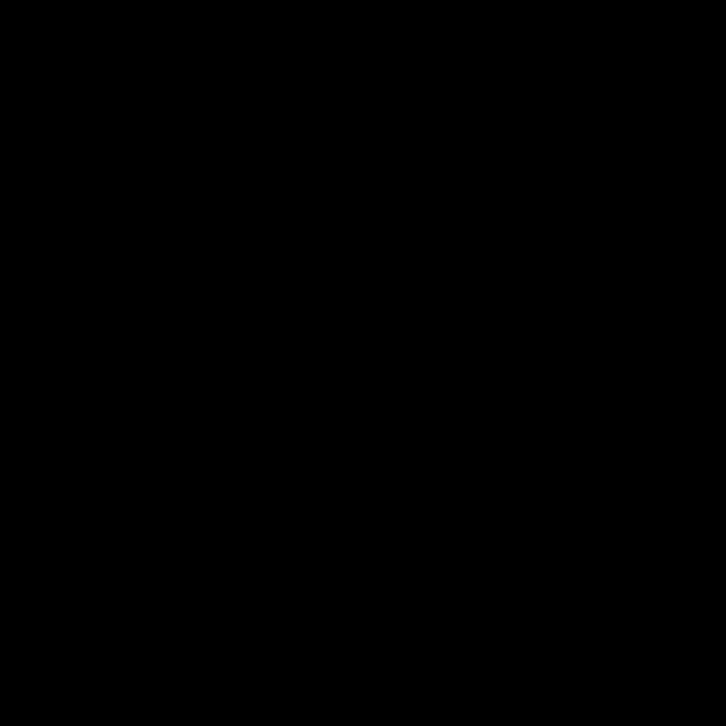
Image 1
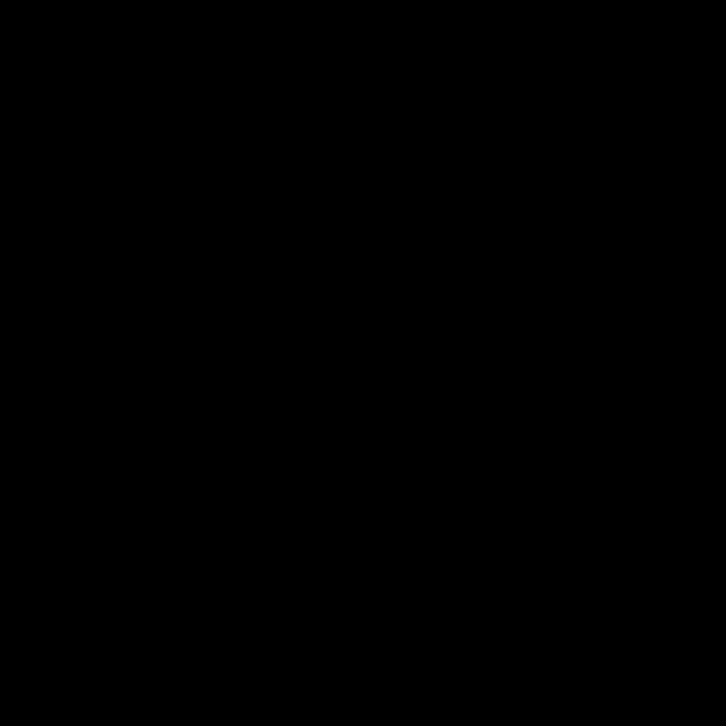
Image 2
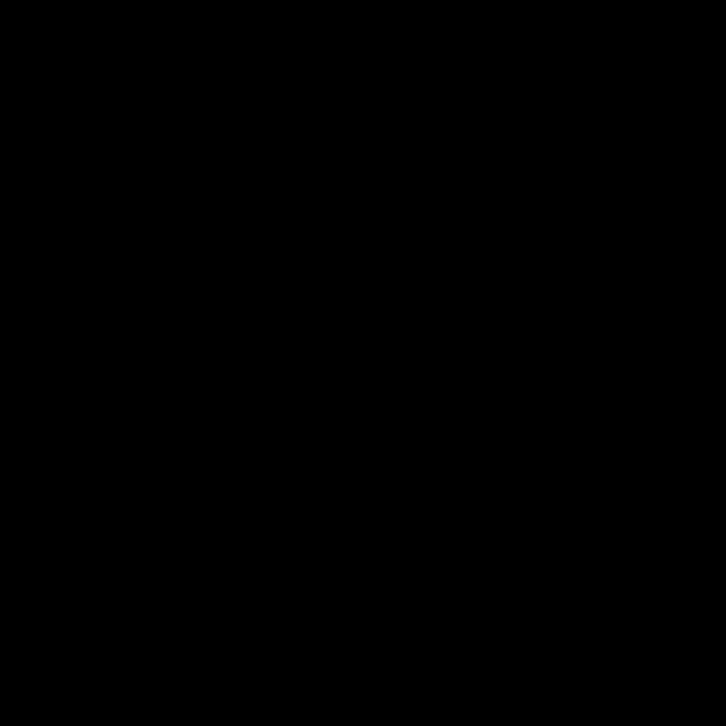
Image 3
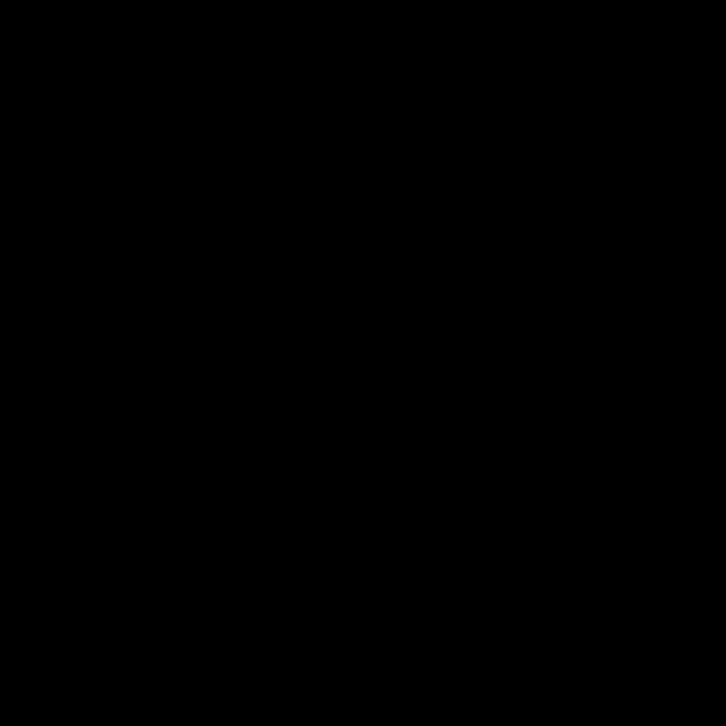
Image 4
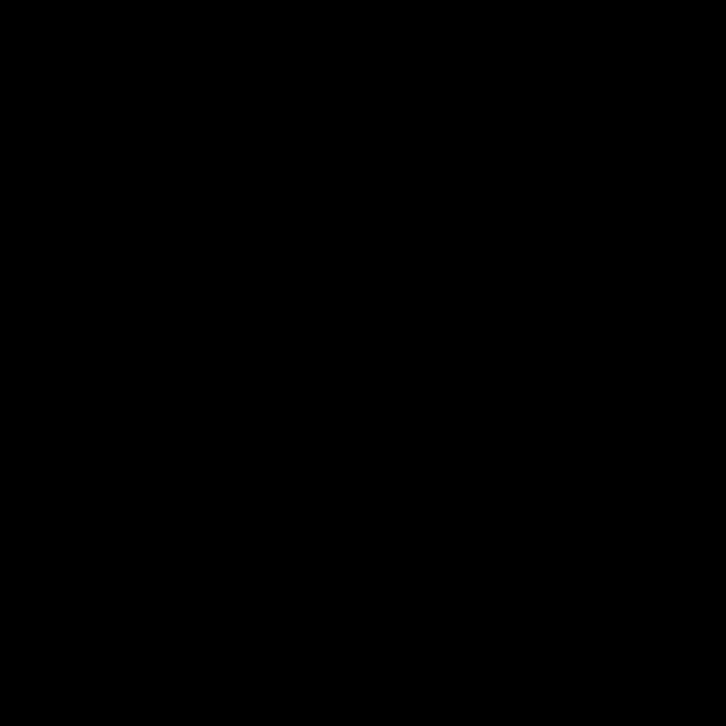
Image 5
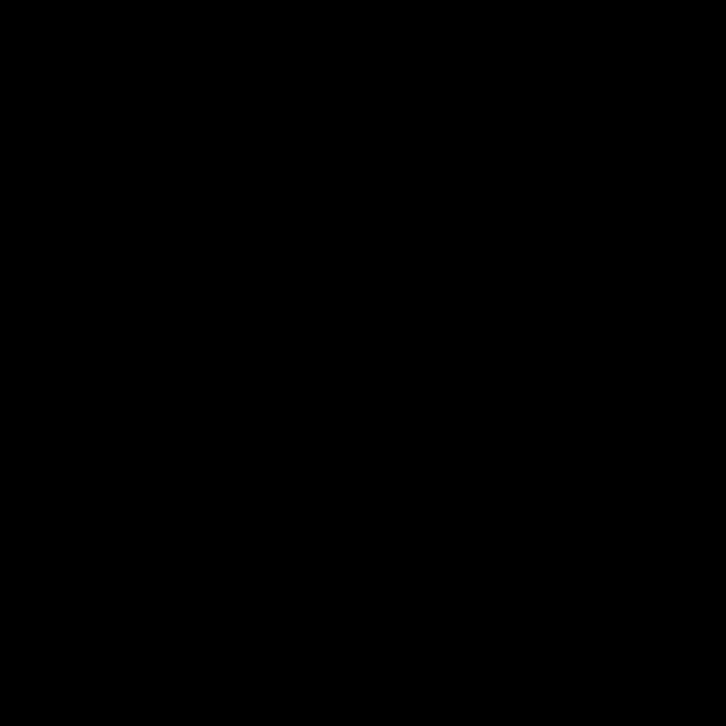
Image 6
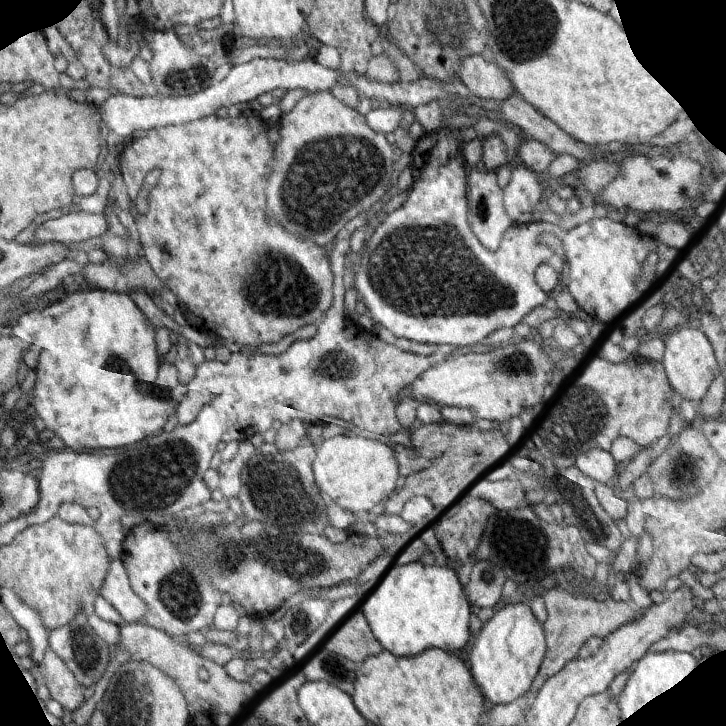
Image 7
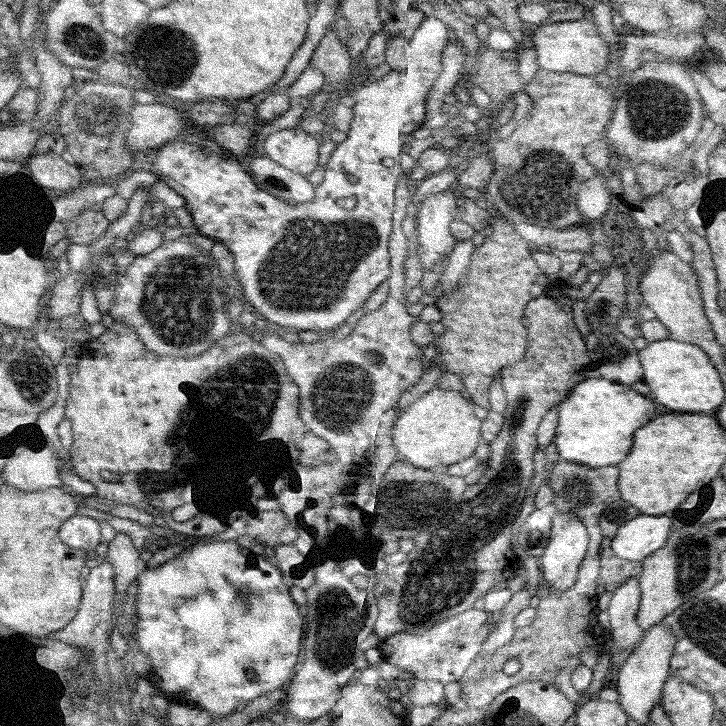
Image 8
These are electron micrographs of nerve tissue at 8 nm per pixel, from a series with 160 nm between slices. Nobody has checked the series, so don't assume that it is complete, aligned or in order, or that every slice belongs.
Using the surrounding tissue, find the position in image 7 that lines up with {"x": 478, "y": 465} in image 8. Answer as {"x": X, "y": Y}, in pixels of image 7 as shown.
{"x": 336, "y": 523}

